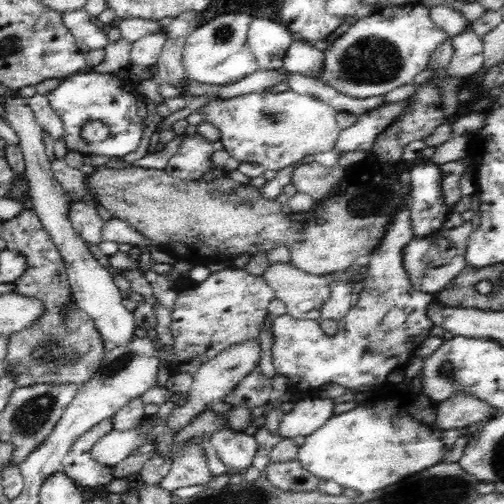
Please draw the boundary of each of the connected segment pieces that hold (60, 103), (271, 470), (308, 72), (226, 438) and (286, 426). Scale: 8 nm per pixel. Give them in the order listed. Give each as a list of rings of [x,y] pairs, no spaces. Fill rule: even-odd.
[[[78,71],[62,79],[60,85],[48,94],[50,107],[63,123],[63,138],[68,151],[82,156],[100,155],[122,158],[135,152],[141,145],[143,119],[138,116],[138,93],[128,81],[113,73]],[[90,121],[101,121],[110,129],[110,134],[99,144],[88,144],[81,137],[83,126]]]
[[[298,459],[290,462],[270,462],[263,474],[274,486],[285,491],[312,492],[317,489],[318,477],[302,467]]]
[[[294,40],[284,56],[284,69],[304,76],[318,76],[324,64],[324,51],[312,43]]]
[[[226,428],[213,432],[210,443],[214,445],[218,458],[235,472],[244,472],[252,465],[258,450],[258,442],[254,435],[234,432]]]
[[[300,396],[288,414],[283,414],[278,435],[284,438],[308,436],[316,432],[328,418],[334,416],[334,401],[327,398]]]

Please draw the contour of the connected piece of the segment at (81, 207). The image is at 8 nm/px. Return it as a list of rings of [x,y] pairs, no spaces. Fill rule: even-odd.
[[[70,202],[69,220],[76,233],[87,244],[100,244],[103,241],[102,230],[105,221],[93,206],[85,202]]]

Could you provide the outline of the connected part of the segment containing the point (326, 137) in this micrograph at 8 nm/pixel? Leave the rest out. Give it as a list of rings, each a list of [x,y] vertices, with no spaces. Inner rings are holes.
[[[283,87],[258,94],[246,94],[232,100],[213,101],[196,112],[204,114],[207,122],[220,129],[222,134],[220,141],[224,145],[224,151],[230,153],[232,158],[236,158],[240,163],[258,164],[265,170],[280,171],[302,161],[308,155],[333,151],[336,140],[339,139],[340,132],[343,130],[336,121],[336,110],[329,104]]]

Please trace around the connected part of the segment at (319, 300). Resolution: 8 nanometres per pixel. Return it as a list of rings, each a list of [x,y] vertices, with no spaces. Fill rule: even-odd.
[[[272,262],[266,268],[266,272],[262,272],[262,277],[264,277],[268,286],[274,289],[275,298],[286,305],[286,313],[290,316],[298,320],[320,318],[322,305],[325,300],[328,300],[330,294],[330,279],[326,275],[312,275],[292,265]]]

